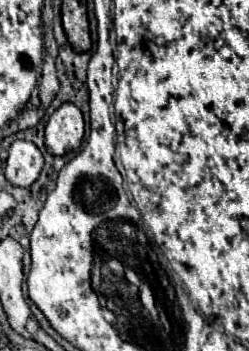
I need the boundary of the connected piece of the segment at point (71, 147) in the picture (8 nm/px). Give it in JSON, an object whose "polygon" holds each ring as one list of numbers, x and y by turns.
{"polygon":[[66,102,62,104,46,124,44,144,46,150,54,156,64,156,80,148,84,138,84,118,80,108]]}

